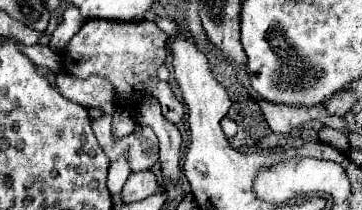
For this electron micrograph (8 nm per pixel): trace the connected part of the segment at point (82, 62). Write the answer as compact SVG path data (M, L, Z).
M89 19L71 37L63 53L59 51L63 69L79 79L89 75L101 75L111 81L117 107L135 109L143 101L153 99L149 93L149 83L157 79L157 67L165 63L167 57L167 35L149 19L141 23L105 23L105 19Z

